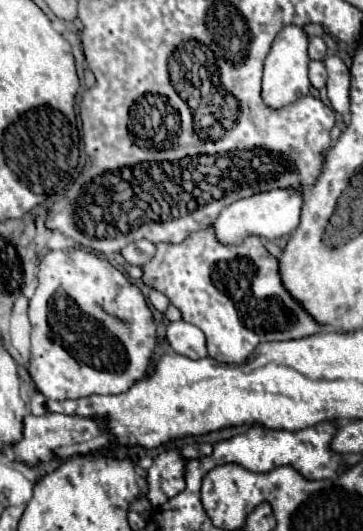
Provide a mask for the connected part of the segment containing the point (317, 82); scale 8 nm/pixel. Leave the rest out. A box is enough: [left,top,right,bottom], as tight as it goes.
[310,61,326,89]

